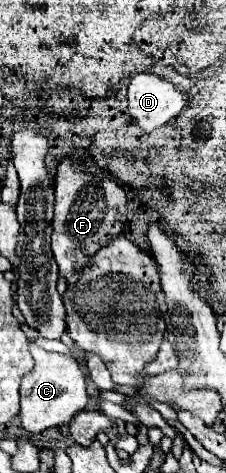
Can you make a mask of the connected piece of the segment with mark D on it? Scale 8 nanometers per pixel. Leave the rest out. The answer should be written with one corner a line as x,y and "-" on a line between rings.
150,73
132,77
128,87
128,115
144,133
166,125
186,105
184,95
168,81

